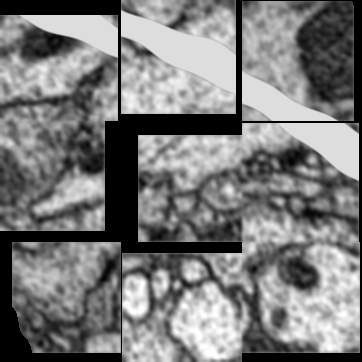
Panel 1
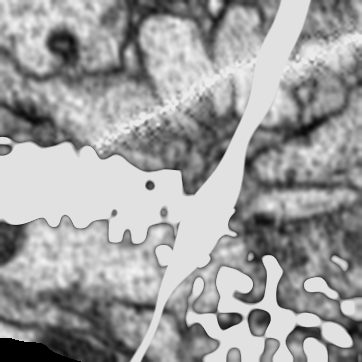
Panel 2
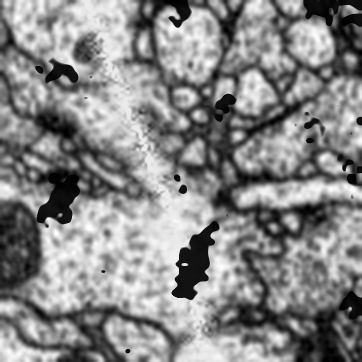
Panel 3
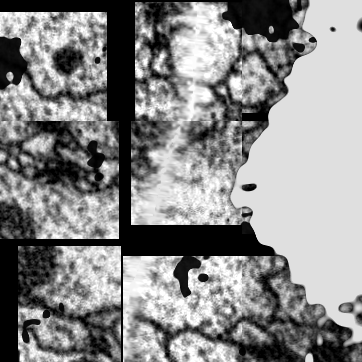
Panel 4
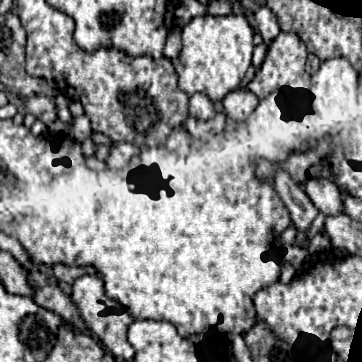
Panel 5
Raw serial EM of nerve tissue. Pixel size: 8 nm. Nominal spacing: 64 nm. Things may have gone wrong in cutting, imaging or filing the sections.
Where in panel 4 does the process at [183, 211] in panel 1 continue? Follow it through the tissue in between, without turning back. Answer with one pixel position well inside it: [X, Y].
[207, 125]

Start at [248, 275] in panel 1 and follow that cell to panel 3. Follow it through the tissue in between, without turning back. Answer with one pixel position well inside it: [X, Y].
[144, 43]

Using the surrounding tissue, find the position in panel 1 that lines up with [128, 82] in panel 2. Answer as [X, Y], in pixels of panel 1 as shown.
[242, 263]

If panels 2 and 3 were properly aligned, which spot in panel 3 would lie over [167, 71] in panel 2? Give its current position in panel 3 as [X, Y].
[179, 61]

